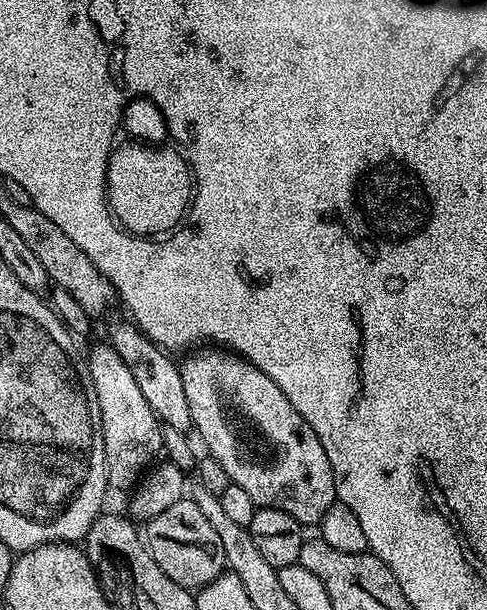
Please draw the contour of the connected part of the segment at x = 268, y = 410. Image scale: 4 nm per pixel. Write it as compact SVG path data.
M203 345L184 354L182 359L178 366L189 401L189 413L192 414L194 430L199 430L207 446L206 454L221 461L221 469L229 473L231 482L241 485L241 489L253 497L256 508L281 509L281 513L289 513L289 517L301 525L319 524L327 510L337 502L333 469L329 457L325 457L325 449L321 449L321 441L317 441L317 433L313 433L305 417L289 405L289 397L285 397L285 393L281 393L277 384L261 373L261 369L234 351Z

